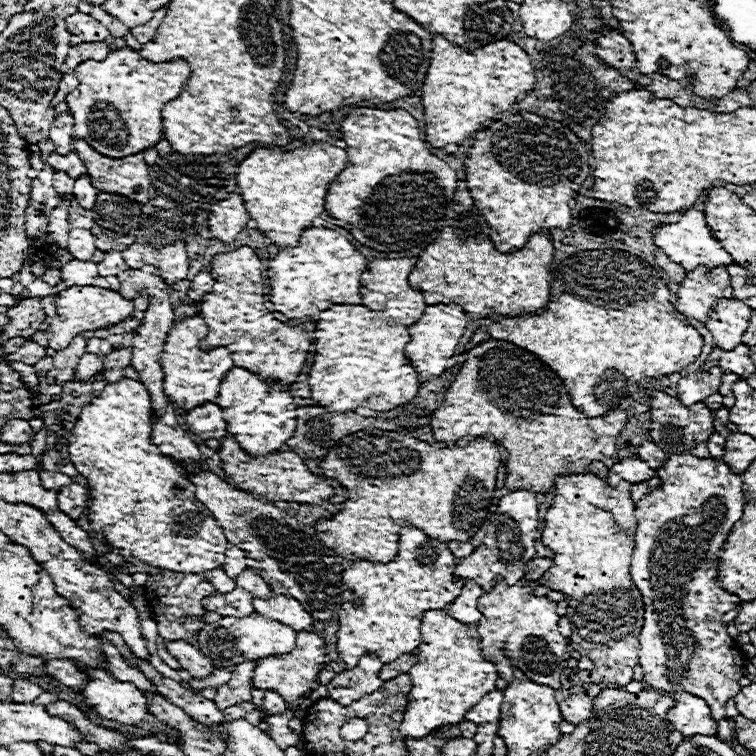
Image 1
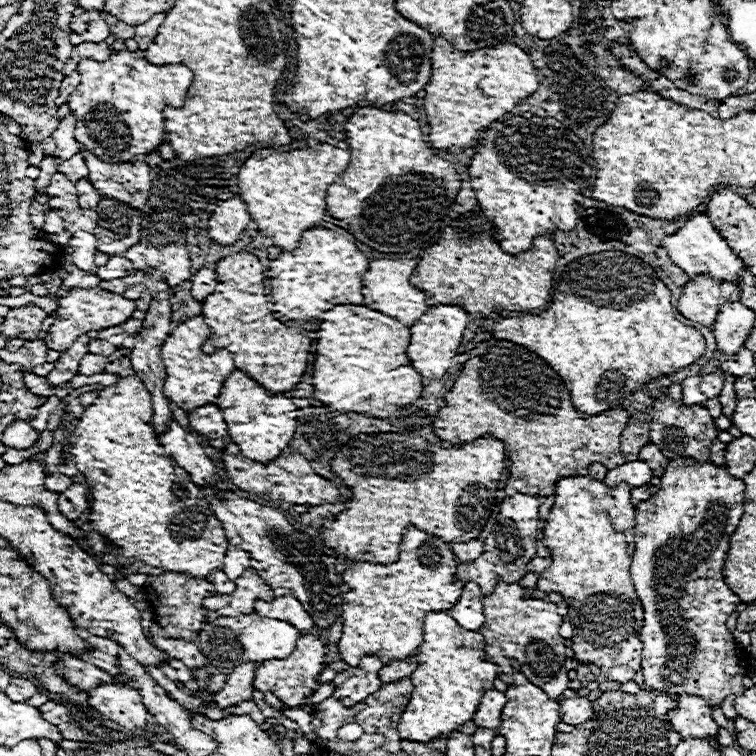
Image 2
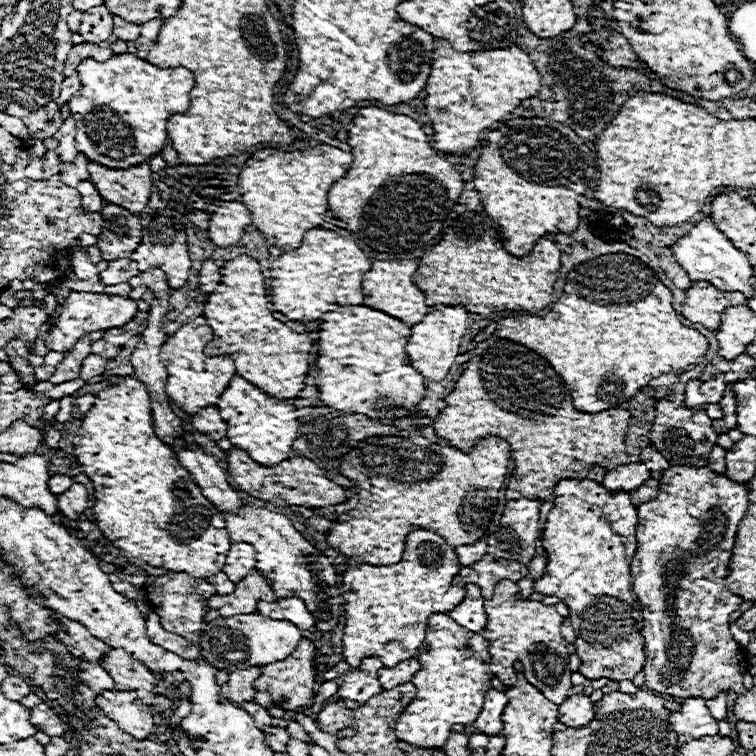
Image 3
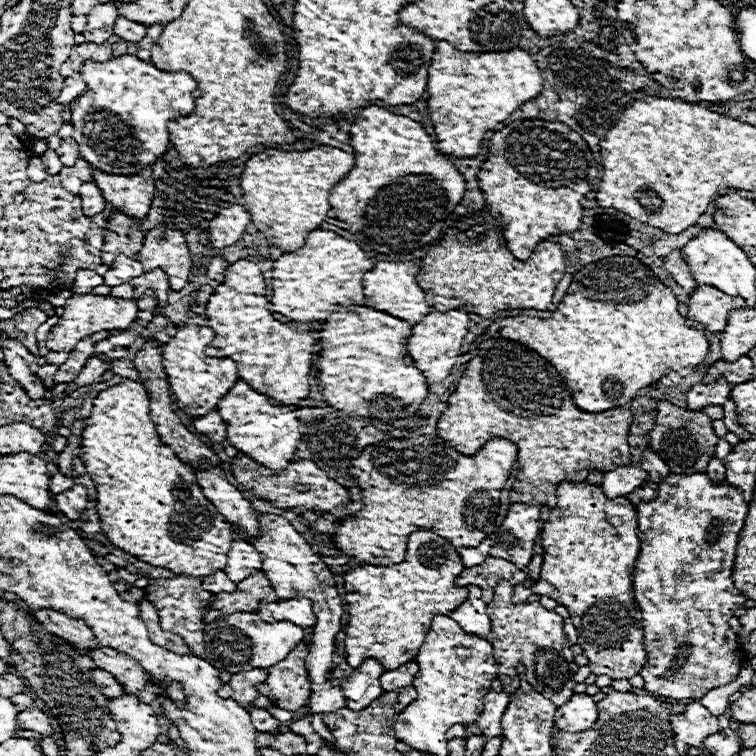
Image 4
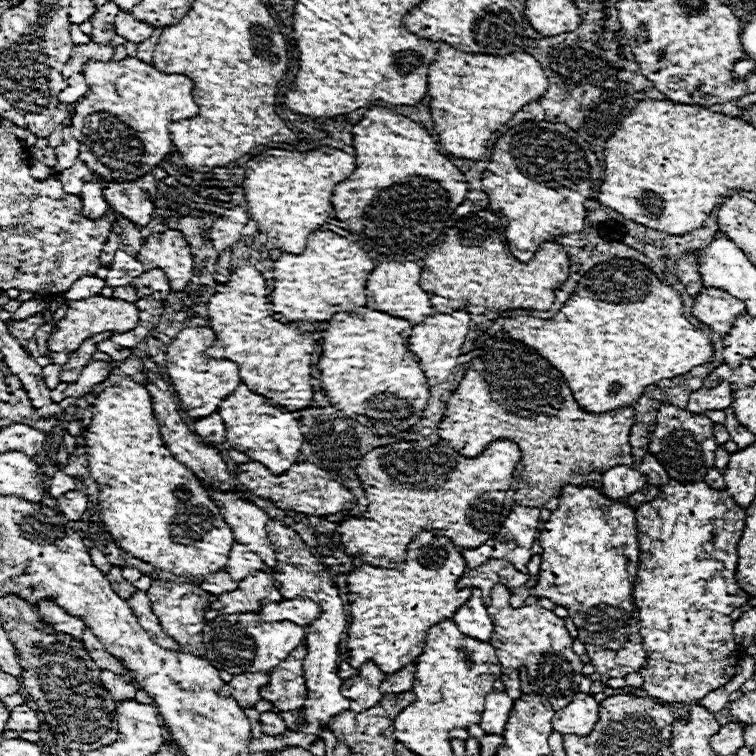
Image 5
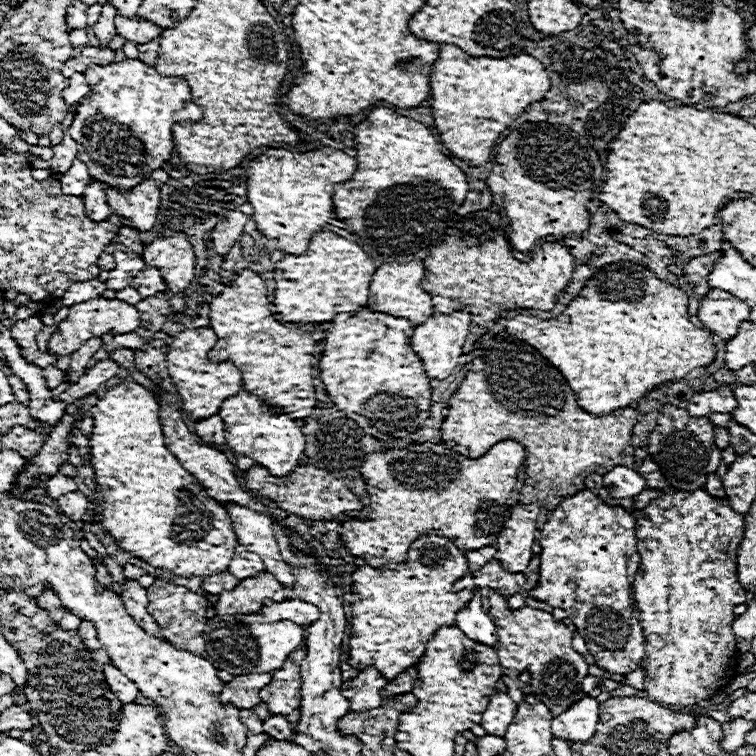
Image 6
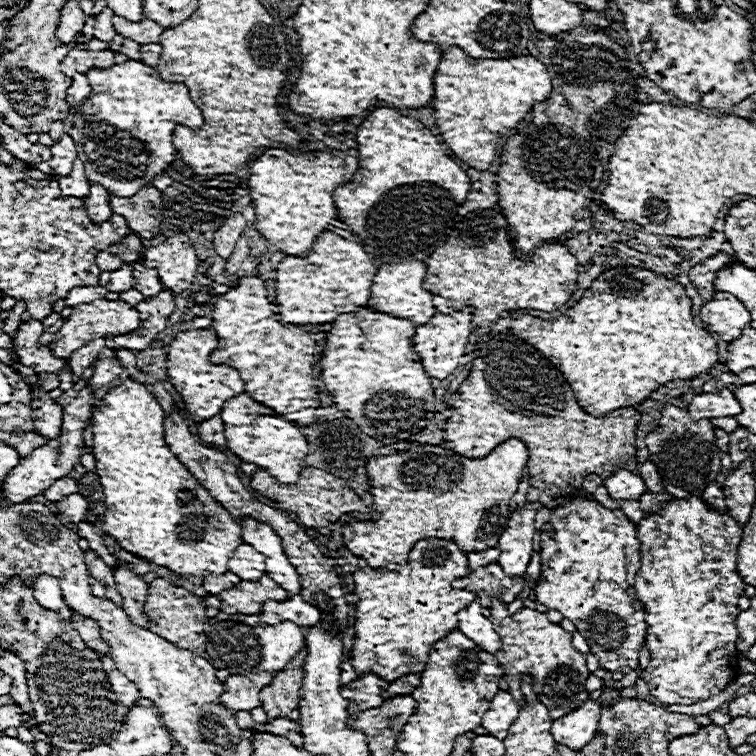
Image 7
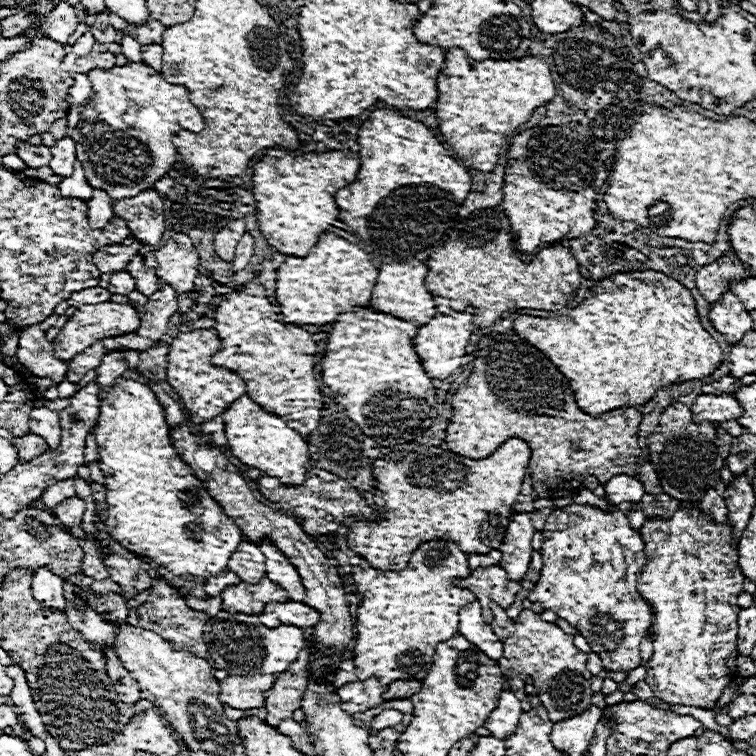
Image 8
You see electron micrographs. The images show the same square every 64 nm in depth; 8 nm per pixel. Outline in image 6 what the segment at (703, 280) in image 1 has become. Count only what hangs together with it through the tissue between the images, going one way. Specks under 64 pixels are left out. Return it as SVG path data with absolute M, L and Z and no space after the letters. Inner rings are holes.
M716 288L700 300L698 308L698 318L702 324L722 340L730 340L738 332L740 322L748 320L748 314L750 310L742 300Z

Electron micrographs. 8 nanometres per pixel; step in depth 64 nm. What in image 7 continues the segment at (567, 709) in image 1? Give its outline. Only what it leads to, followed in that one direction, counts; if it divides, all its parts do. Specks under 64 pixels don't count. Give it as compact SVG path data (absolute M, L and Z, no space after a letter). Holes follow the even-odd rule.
M586 700L580 704L580 708L568 712L568 716L562 716L560 720L552 722L552 738L558 744L564 744L572 750L584 748L588 742L592 742L600 720L600 702Z

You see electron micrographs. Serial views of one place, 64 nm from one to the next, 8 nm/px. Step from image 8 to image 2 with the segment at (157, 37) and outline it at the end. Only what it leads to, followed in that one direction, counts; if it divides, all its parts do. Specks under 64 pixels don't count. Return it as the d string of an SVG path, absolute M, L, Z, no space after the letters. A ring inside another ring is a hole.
M104 12L104 18L108 20L108 26L112 28L112 36L114 36L114 38L126 40L126 38L132 38L132 36L134 36L134 28L128 26L128 24L124 24L124 22L120 22L120 20L116 20L116 16L108 16L108 14Z

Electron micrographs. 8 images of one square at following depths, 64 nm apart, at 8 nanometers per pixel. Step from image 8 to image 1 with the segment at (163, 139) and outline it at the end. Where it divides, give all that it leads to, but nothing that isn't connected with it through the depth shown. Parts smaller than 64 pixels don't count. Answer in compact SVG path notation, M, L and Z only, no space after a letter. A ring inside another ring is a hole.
M118 48L106 60L86 60L74 74L80 86L66 96L66 102L74 118L76 136L108 158L124 158L156 146L162 140L160 112L166 102L180 96L182 86L190 78L190 66L180 58L150 62L132 48Z

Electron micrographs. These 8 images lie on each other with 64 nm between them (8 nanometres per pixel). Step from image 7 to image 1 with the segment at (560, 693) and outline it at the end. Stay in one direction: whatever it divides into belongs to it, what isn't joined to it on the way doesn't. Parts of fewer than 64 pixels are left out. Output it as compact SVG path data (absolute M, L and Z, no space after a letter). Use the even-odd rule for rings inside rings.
M500 580L490 592L484 592L478 600L482 612L478 632L482 636L484 658L506 656L536 684L548 684L560 688L560 662L568 646L568 638L558 632L556 602L546 596L534 596L528 586L508 586Z

